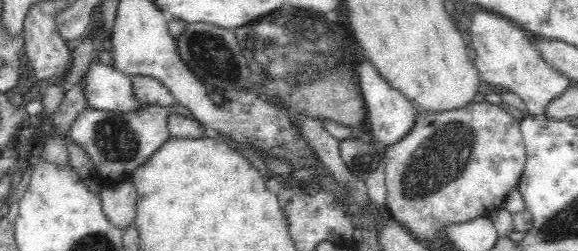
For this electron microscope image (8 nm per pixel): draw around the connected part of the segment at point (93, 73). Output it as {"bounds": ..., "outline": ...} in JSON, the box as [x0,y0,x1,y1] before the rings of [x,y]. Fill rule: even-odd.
{"bounds":[81,61,142,113],"outline":[[[93,61],[81,80],[89,107],[102,111],[128,113],[142,105],[133,96],[131,76],[126,76],[111,65]]]}

